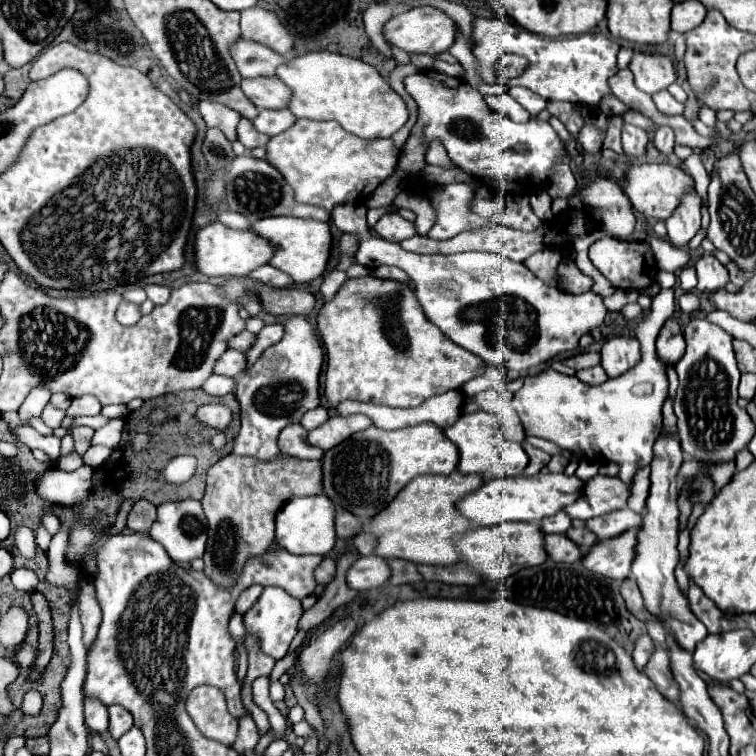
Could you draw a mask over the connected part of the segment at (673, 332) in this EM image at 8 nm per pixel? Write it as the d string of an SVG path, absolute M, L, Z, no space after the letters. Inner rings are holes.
M668 319L656 339L658 357L664 361L666 367L676 365L680 361L680 357L684 355L684 349L686 349L686 345L684 345L684 335L682 335L680 325L674 319Z

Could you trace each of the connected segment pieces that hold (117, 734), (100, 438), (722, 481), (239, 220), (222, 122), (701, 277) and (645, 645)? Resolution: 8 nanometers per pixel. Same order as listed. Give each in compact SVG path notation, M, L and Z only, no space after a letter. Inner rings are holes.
M110 705L108 713L110 713L110 727L108 727L108 731L110 731L110 735L114 739L120 739L128 729L132 729L132 725L134 725L132 723L132 715L124 707Z
M112 419L108 425L98 429L92 437L92 443L106 445L106 447L118 447L120 443L120 419Z
M730 463L730 465L716 465L716 469L712 469L712 479L714 479L716 491L726 487L730 483L732 475L734 475L734 463Z
M222 211L220 215L218 215L218 219L224 223L224 225L230 225L232 229L250 229L250 221L244 217L244 215L240 215L240 213L232 213L232 211Z
M200 101L198 107L200 107L200 113L202 113L202 117L204 117L208 127L220 129L230 143L238 141L236 127L240 123L240 113L228 109L226 105L214 103L214 101Z
M704 253L698 261L694 261L694 269L698 275L696 289L700 293L712 293L712 291L724 289L730 283L728 269L714 255Z
M640 635L634 643L634 651L632 651L632 657L634 657L634 663L636 667L644 669L650 653L652 653L652 647L654 647L654 641L648 637L648 635Z

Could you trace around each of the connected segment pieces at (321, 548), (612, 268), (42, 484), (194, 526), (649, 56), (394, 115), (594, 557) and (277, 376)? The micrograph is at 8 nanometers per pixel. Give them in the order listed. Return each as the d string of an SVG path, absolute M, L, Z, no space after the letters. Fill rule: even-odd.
M326 495L294 497L276 517L276 543L294 555L326 555L336 543L334 503Z
M602 237L590 245L590 261L616 289L642 291L656 281L656 273L658 273L654 253L652 253L650 245L642 243L642 241L620 241L614 237Z
M82 465L72 473L54 467L50 471L40 473L34 481L34 487L42 499L72 507L72 505L82 505L90 497L92 479L94 479L94 467L90 465Z
M194 499L172 501L172 503L162 503L158 507L158 519L154 521L150 529L150 537L158 541L160 545L164 545L164 549L168 551L174 563L190 563L204 555L206 527L208 527L208 521L206 521L200 501L194 501Z
M638 51L632 55L628 69L634 73L636 87L650 95L660 89L666 89L670 83L676 81L674 65L668 55Z
M310 51L288 59L276 69L276 75L292 91L288 109L296 117L338 121L348 133L362 139L392 137L408 121L408 109L402 97L390 89L372 65L360 59L330 51Z
M642 525L638 527L630 527L626 529L624 533L612 537L612 539L600 539L596 541L582 557L582 567L588 569L590 573L596 573L596 575L602 575L602 577L608 577L608 579L614 579L614 581L624 581L630 577L630 567L636 559L636 545L638 545L638 531L640 531Z
M300 315L288 319L284 325L284 339L264 349L258 361L238 379L236 397L242 399L242 427L234 439L234 455L248 455L258 461L272 461L284 457L276 445L278 433L286 425L298 423L306 411L320 405L318 377L322 361L324 353L314 333L314 327Z

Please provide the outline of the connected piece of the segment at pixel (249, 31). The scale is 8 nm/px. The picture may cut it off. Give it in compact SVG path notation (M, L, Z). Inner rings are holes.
M262 7L244 9L240 27L244 39L258 41L280 55L288 55L294 51L294 37L286 31L274 11L266 11Z

